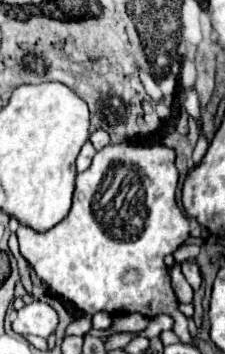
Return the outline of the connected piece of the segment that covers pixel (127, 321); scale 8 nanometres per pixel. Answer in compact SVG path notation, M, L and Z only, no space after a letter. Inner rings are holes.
M130 313L130 315L122 315L116 317L112 327L106 331L96 331L98 335L110 335L110 333L120 333L120 331L130 331L130 333L138 333L144 331L148 327L148 317L140 315L140 313Z

